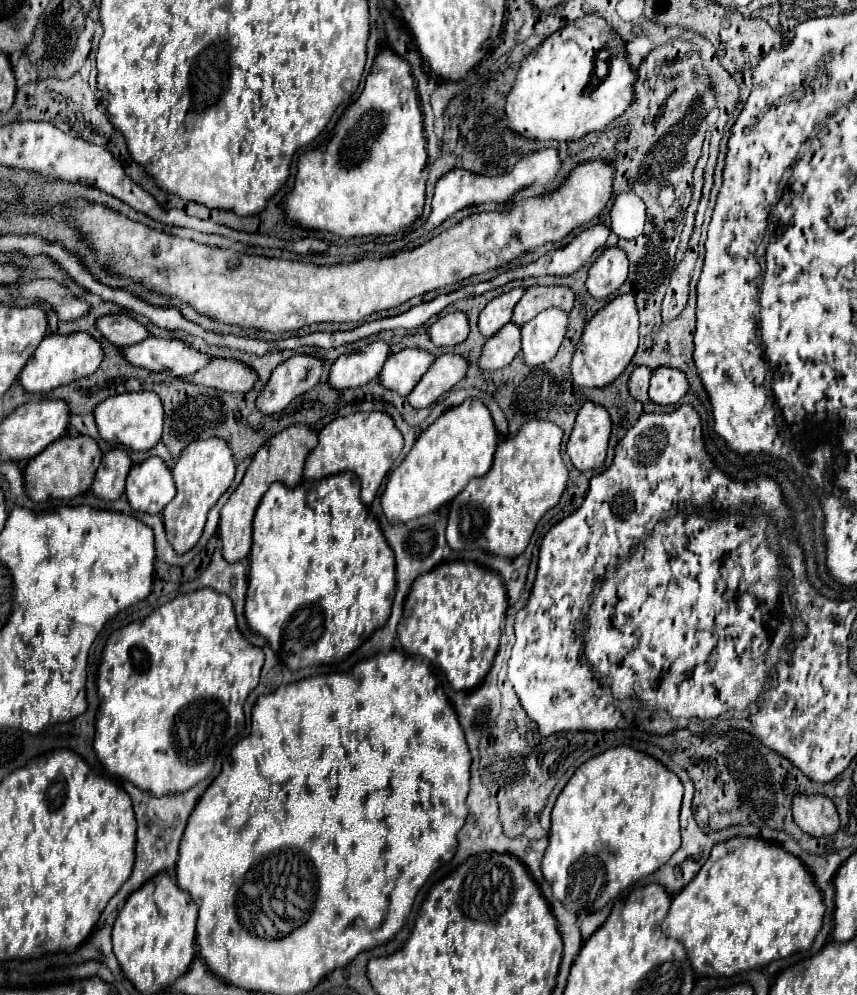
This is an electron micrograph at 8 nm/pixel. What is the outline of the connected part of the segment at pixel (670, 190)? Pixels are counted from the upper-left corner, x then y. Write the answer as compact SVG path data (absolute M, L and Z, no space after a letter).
M664 185L664 187L658 191L658 195L656 195L656 203L660 205L660 209L662 209L662 211L670 209L670 207L674 205L674 201L676 201L674 187L668 187L668 185Z

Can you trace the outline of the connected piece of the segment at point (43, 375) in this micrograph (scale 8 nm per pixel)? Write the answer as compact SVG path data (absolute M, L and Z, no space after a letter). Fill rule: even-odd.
M70 333L70 335L46 335L40 343L40 347L34 351L32 359L28 359L20 383L30 393L42 393L50 391L54 387L72 383L76 379L92 375L104 359L104 351L100 343L90 333Z

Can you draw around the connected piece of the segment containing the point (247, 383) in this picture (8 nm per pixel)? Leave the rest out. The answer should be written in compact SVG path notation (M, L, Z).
M212 359L212 363L184 381L214 387L220 391L248 393L256 385L256 371L238 359Z

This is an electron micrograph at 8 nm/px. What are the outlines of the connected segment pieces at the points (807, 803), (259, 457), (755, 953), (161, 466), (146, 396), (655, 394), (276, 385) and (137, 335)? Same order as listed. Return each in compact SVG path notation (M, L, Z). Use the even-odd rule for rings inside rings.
M804 791L792 797L792 817L804 833L814 837L832 835L840 825L832 799L826 795L808 795Z
M290 425L284 431L276 433L260 451L252 457L252 463L242 479L242 483L236 487L236 491L228 497L228 501L222 507L220 517L220 539L222 539L222 553L226 561L242 561L250 553L252 545L252 519L256 513L256 507L268 487L274 481L284 483L286 487L296 487L304 481L304 463L310 451L318 443L318 433L308 425Z
M736 837L712 847L712 853L698 875L672 899L672 907L662 923L668 937L678 939L688 953L692 967L700 975L724 975L768 965L796 951L810 949L824 919L822 893L798 857L780 845L760 837Z
M148 457L144 463L132 467L128 481L126 481L126 497L134 511L162 513L164 507L174 499L174 495L176 495L176 487L174 487L172 473L160 457Z
M150 391L122 393L104 399L94 409L94 419L100 431L100 437L114 445L124 445L134 451L150 451L162 437L164 427L164 409L160 397Z
M658 367L650 379L650 401L656 405L676 405L688 391L688 379L680 369Z
M294 355L284 361L272 373L268 385L256 399L256 407L266 413L274 415L284 411L296 397L312 391L320 383L324 373L324 361L316 355Z
M104 315L96 319L96 327L108 341L112 341L120 349L136 345L150 335L150 331L142 323L128 315Z

